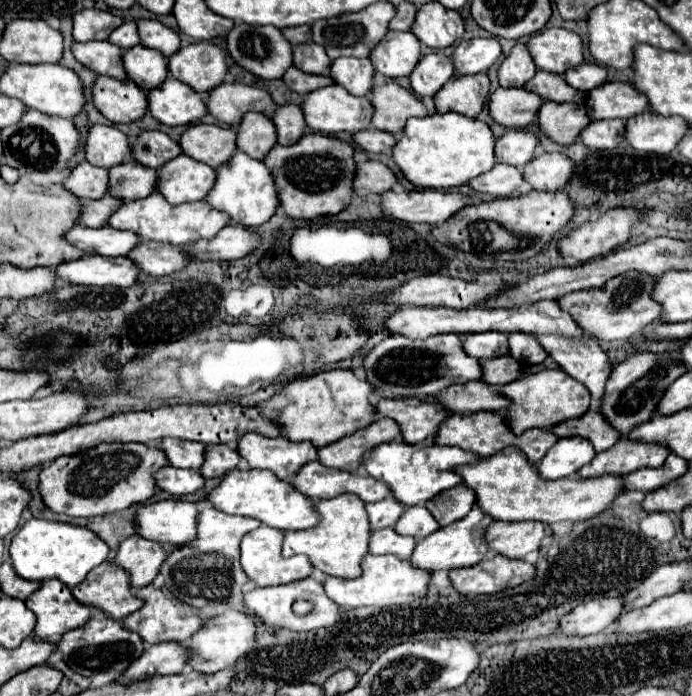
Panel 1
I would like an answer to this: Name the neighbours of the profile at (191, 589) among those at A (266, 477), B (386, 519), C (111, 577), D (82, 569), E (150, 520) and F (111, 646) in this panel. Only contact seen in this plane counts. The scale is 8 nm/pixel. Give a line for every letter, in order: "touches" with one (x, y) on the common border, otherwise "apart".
A: touches (231, 514)
B: apart
C: apart
D: apart
E: touches (195, 529)
F: apart

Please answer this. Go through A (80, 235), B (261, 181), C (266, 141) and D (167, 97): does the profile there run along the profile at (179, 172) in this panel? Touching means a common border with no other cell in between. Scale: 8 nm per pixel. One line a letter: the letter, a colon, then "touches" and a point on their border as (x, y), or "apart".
A: apart
B: touches (213, 184)
C: apart
D: apart

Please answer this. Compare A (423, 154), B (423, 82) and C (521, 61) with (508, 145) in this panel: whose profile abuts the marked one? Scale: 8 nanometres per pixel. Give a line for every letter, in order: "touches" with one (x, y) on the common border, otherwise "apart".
A: touches (494, 150)
B: apart
C: apart

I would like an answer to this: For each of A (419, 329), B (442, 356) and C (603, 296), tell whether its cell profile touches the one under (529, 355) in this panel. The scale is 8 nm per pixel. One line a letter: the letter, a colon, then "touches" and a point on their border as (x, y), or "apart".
A: touches (521, 331)
B: apart
C: apart

